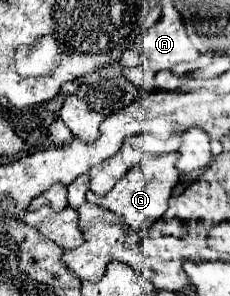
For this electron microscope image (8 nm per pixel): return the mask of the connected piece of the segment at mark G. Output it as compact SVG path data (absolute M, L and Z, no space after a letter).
M178 153L142 159L112 187L112 191L108 195L96 197L88 191L86 201L120 215L124 231L128 231L128 233L150 229L154 223L158 223L164 217L164 211L168 209L168 199L172 195L172 189L178 183L180 173L176 171L176 157L178 157Z

